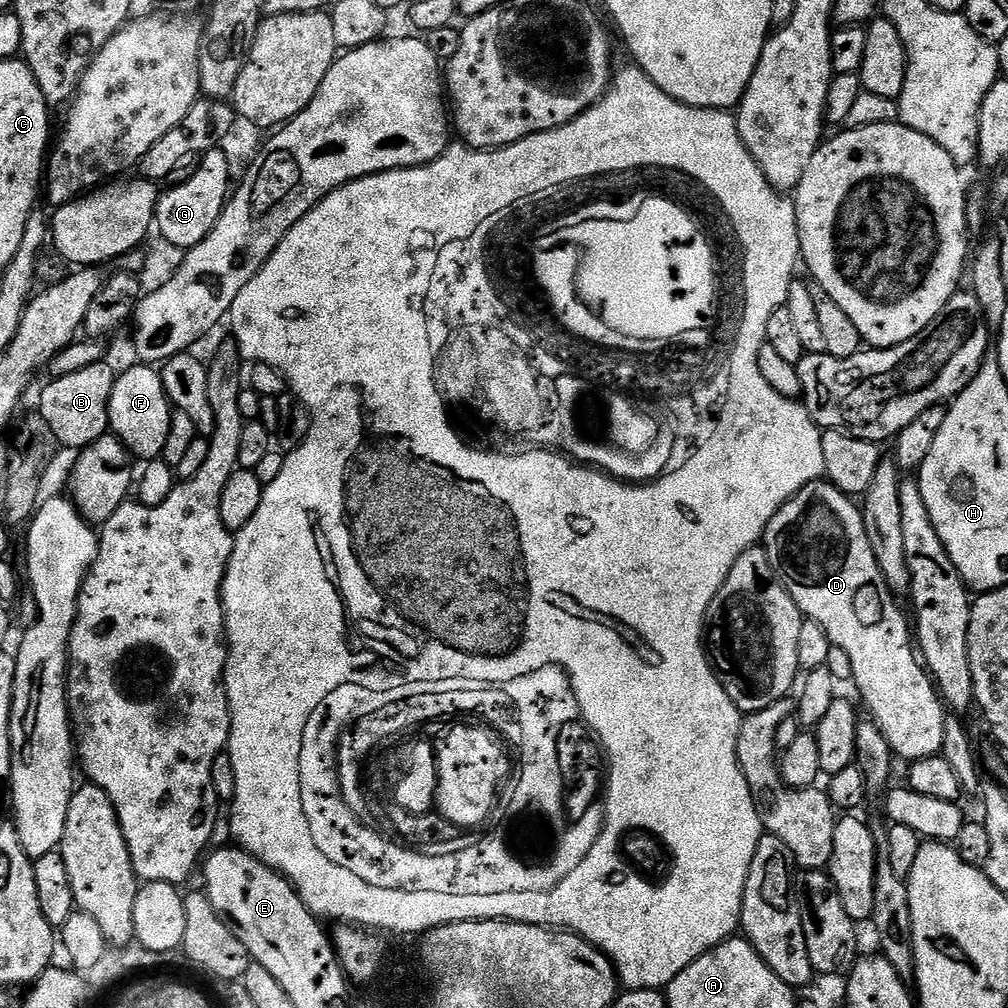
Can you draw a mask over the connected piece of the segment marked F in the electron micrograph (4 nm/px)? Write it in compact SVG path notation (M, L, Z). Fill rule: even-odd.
M152 366L139 367L128 368L117 375L114 390L110 394L108 423L131 455L137 461L147 462L163 457L174 409L168 402L159 371Z

